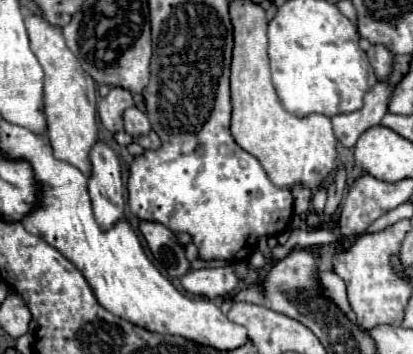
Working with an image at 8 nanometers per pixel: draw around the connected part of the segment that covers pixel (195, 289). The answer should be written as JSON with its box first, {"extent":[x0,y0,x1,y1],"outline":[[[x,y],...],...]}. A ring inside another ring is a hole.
{"extent":[180,265,240,299],"outline":[[[226,265],[226,267],[208,267],[190,271],[180,279],[180,283],[192,295],[214,299],[232,295],[238,289],[240,281],[234,273],[234,267]]]}

